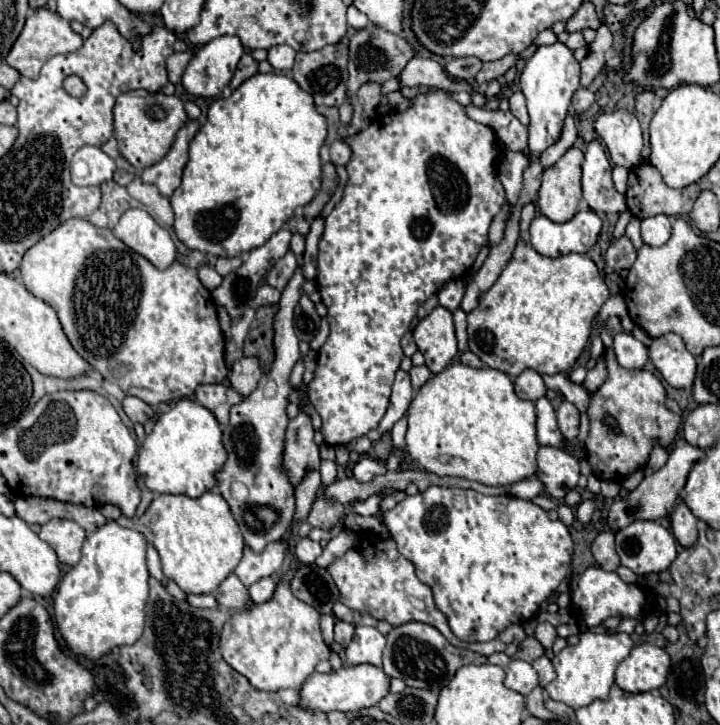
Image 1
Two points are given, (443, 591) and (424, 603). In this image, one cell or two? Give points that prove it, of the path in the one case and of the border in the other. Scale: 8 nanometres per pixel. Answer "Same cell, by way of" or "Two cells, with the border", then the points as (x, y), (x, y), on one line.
Two cells, with the border (413, 564), (420, 581), (432, 589), (434, 601), (438, 609), (449, 619), (450, 629), (454, 632)

